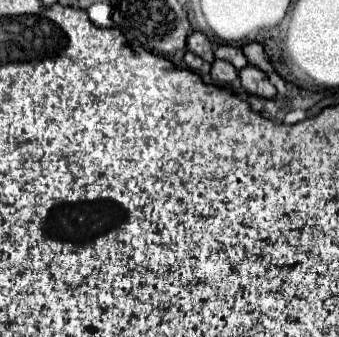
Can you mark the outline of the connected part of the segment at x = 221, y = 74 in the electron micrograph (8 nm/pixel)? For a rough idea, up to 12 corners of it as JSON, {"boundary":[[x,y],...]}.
{"boundary":[[214,60],[210,76],[214,84],[232,84],[236,68],[224,60]]}

